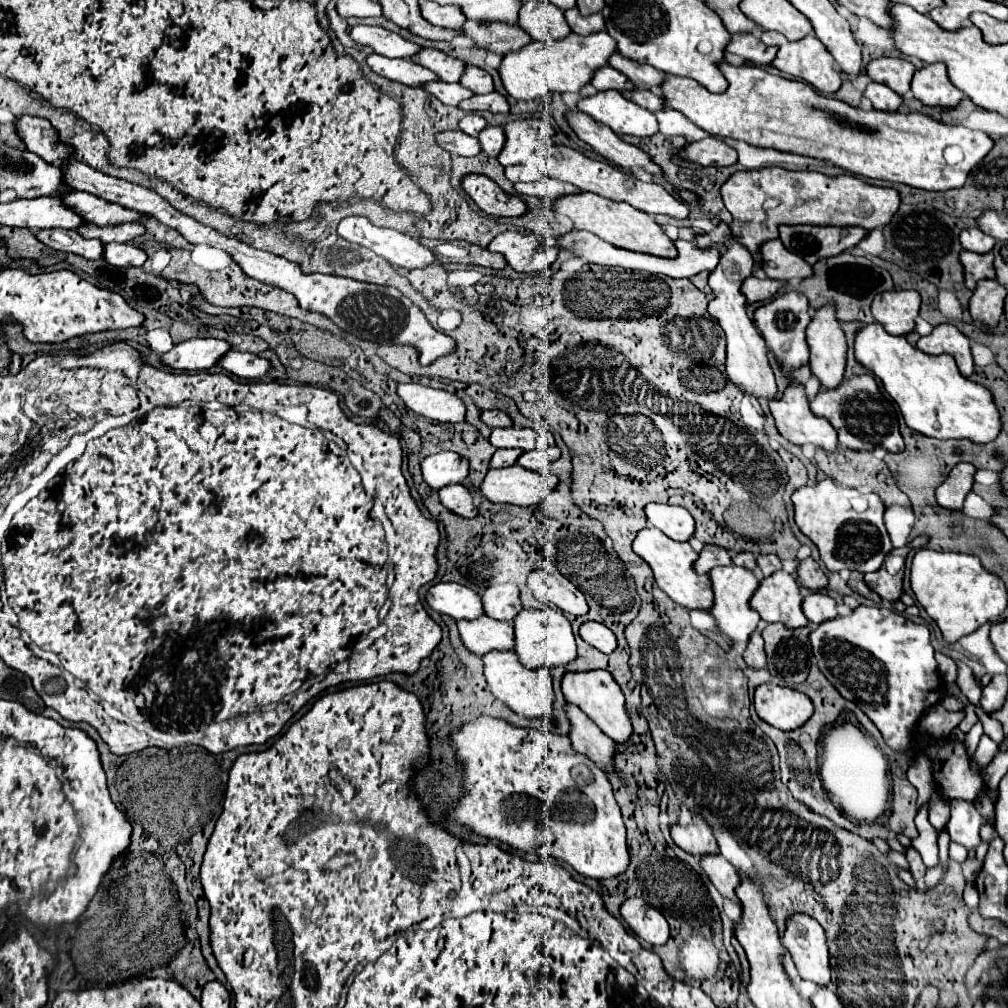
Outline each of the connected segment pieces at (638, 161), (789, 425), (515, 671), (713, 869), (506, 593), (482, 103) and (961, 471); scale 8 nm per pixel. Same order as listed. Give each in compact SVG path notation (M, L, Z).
M573 107L567 113L567 123L581 141L589 143L597 153L617 163L619 167L643 167L647 173L661 173L659 165L655 165L647 153L643 153L639 147L623 143L611 129L607 129L607 125L595 123L587 113L581 113Z
M791 379L783 397L769 401L769 411L775 419L777 431L791 443L813 443L823 447L825 451L837 447L835 429L827 419L811 413L805 387L799 381Z
M515 651L487 653L487 657L483 657L483 661L485 661L485 677L487 677L491 693L499 701L503 701L511 711L515 711L517 715L523 715L527 719L547 719L553 713L555 691L553 691L551 673L547 669L537 669L537 671L525 669L519 663L519 657Z
M705 855L705 857L701 857L701 867L709 875L711 883L717 887L717 891L723 897L739 903L739 899L735 895L735 887L739 885L741 877L735 871L735 867L723 855Z
M513 583L491 585L483 595L485 613L497 621L513 621L515 615L523 609L519 599L519 587Z
M487 93L487 95L475 95L475 97L471 97L471 101L463 101L463 105L459 105L459 107L463 107L465 111L491 111L491 113L509 113L509 103L507 103L507 99L501 95L501 93Z
M959 463L951 469L949 477L943 481L943 485L937 489L937 501L941 507L957 511L963 507L965 495L973 487L973 475L975 467L971 463Z

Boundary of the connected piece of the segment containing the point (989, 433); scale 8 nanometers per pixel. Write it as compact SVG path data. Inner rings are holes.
M873 323L857 333L855 359L881 379L913 431L935 439L967 439L977 445L991 443L999 437L1003 423L993 393L965 379L951 355L929 357L911 347L905 337L887 335L879 323Z

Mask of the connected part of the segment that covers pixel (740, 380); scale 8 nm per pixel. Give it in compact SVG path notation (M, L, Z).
M717 225L715 231L697 235L695 241L699 247L707 247L707 245L711 245L711 241L723 241L723 237L727 237L727 241L731 241L731 249L727 249L727 253L723 253L723 261L719 261L717 269L711 271L711 275L709 275L709 287L713 289L713 295L715 295L715 299L709 303L709 315L715 321L719 321L719 325L727 337L727 375L739 389L747 391L749 395L773 399L777 393L777 385L775 385L771 365L767 361L767 345L765 345L761 333L757 331L757 327L753 325L753 321L747 317L745 301L743 301L743 295L739 293L741 283L751 275L751 269L753 269L751 255L747 255L747 249L743 249L743 245L739 245L731 237L729 225Z

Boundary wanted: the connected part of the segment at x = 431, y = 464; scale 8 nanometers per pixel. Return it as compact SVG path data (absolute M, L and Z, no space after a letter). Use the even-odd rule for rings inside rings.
M439 451L423 459L421 471L429 487L441 489L451 483L461 483L469 475L469 459L453 451Z

